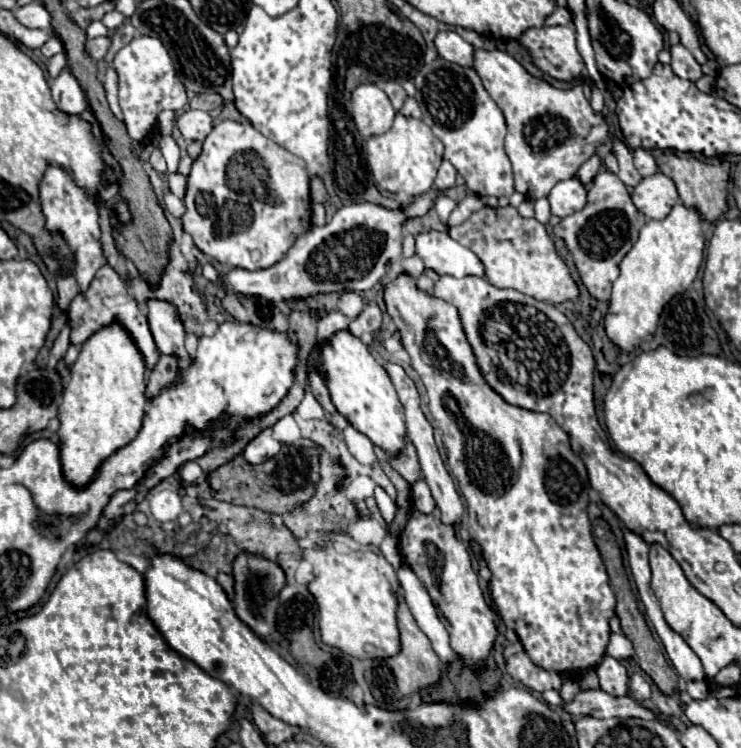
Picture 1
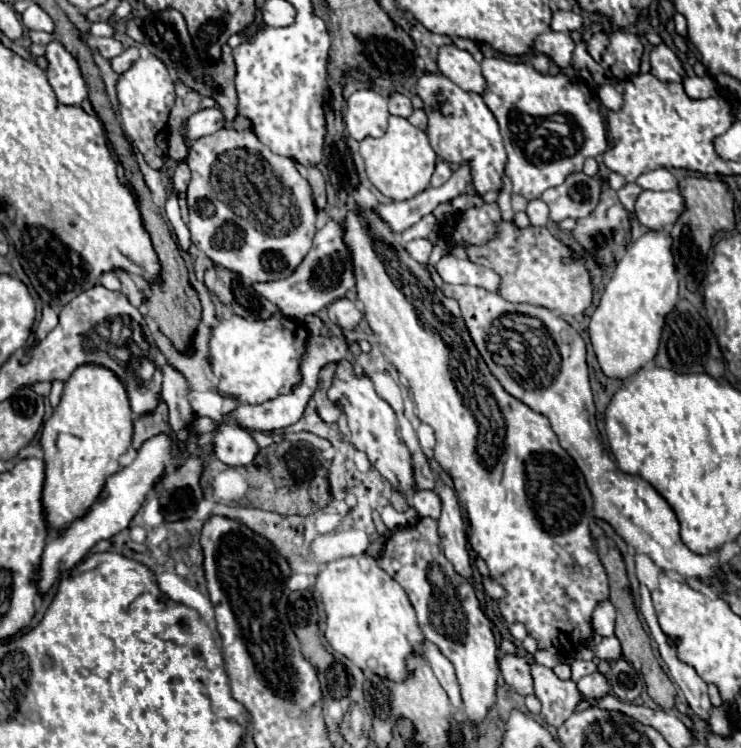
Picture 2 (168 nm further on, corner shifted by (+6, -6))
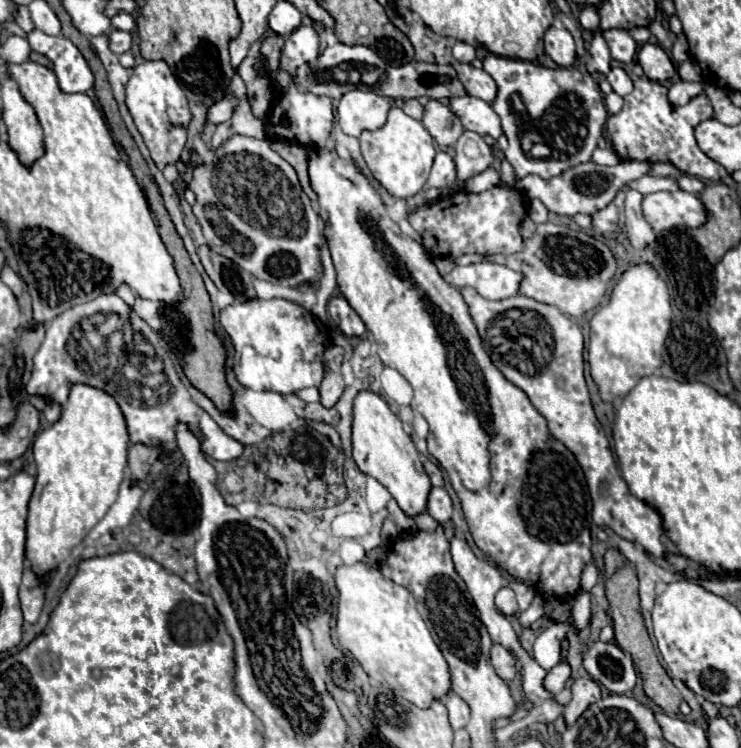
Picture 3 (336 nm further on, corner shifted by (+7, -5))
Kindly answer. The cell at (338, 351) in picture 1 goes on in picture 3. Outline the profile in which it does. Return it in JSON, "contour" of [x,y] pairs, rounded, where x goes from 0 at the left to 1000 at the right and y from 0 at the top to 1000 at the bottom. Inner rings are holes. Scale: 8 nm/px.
{"contour":[[[486,523],[478,536],[478,568],[475,568],[475,598],[483,627],[510,640],[537,670],[540,680],[551,691],[575,686],[578,659],[583,646],[572,630],[570,611],[556,592],[556,584],[545,579],[543,563],[526,549],[524,539],[499,523]]]}

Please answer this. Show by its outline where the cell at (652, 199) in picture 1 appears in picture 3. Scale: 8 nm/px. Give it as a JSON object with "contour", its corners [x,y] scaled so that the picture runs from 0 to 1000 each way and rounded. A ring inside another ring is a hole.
{"contour":[[[888,255],[869,261],[866,269],[872,295],[885,306],[910,303],[945,303],[955,295],[955,282],[945,263],[928,255]]]}

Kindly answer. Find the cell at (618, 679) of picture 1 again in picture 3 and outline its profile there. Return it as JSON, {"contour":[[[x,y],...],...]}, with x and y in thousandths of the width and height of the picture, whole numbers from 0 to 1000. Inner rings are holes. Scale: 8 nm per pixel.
{"contour":[[[796,905],[775,908],[772,913],[772,937],[761,945],[761,964],[764,969],[775,969],[777,961],[794,948],[794,943],[810,934],[810,916]]]}

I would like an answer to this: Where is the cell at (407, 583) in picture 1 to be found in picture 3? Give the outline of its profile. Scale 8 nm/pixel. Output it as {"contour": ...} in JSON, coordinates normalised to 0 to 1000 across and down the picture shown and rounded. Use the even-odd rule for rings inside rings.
{"contour":[[[607,924],[605,932],[599,934],[599,943],[605,948],[605,959],[607,959],[610,975],[623,975],[632,967],[632,961],[634,961],[632,940],[623,937],[613,924]]]}

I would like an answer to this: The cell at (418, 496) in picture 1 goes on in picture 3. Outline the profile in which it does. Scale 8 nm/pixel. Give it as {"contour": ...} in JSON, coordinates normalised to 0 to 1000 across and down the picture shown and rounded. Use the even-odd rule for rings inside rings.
{"contour":[[[586,651],[580,656],[580,667],[578,667],[578,686],[591,697],[591,699],[602,699],[610,694],[613,678],[610,678],[610,667],[602,659],[602,654],[596,651]]]}

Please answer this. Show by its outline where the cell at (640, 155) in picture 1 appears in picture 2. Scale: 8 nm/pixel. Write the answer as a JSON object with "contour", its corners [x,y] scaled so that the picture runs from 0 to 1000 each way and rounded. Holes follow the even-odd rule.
{"contour":[[[887,225],[881,230],[865,233],[860,246],[873,254],[914,254],[914,238],[900,225]]]}

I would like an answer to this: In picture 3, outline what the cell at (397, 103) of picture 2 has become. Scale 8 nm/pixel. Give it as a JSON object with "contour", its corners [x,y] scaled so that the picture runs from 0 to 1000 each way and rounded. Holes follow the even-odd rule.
{"contour":[[[551,132],[551,135],[543,135],[540,138],[540,143],[543,143],[543,148],[545,151],[551,151],[553,156],[559,156],[559,159],[570,159],[570,154],[572,154],[572,143],[564,138],[564,132]]]}

